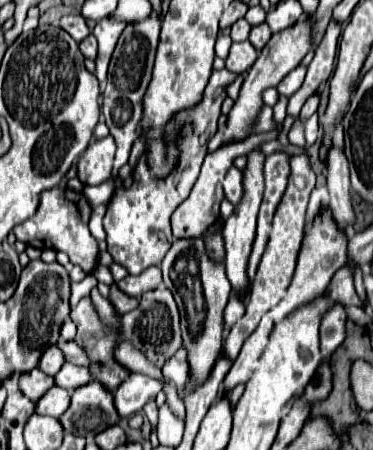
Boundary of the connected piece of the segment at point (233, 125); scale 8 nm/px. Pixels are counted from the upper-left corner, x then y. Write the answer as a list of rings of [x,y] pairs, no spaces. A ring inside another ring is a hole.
[[[300,19],[296,25],[280,31],[280,33],[274,33],[272,39],[268,41],[268,45],[260,51],[256,63],[252,65],[252,69],[246,73],[244,77],[244,83],[242,83],[242,89],[240,89],[240,95],[232,107],[232,111],[228,113],[228,121],[226,121],[226,133],[224,133],[224,145],[226,143],[236,143],[236,141],[244,141],[254,123],[256,123],[256,117],[260,115],[260,107],[264,107],[262,103],[262,93],[270,87],[276,87],[294,67],[300,65],[302,57],[310,51],[310,33],[312,33],[312,21],[314,19]]]

